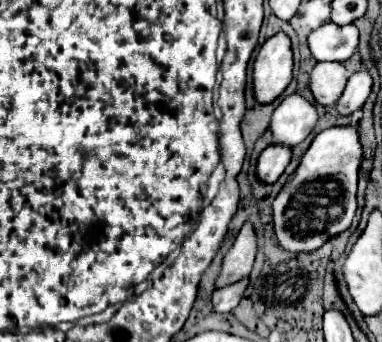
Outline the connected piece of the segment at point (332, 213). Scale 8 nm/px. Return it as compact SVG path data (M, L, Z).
M354 125L330 127L314 137L298 169L288 177L272 203L274 235L280 249L290 253L312 253L350 227L356 213L356 181L360 163L362 147Z

